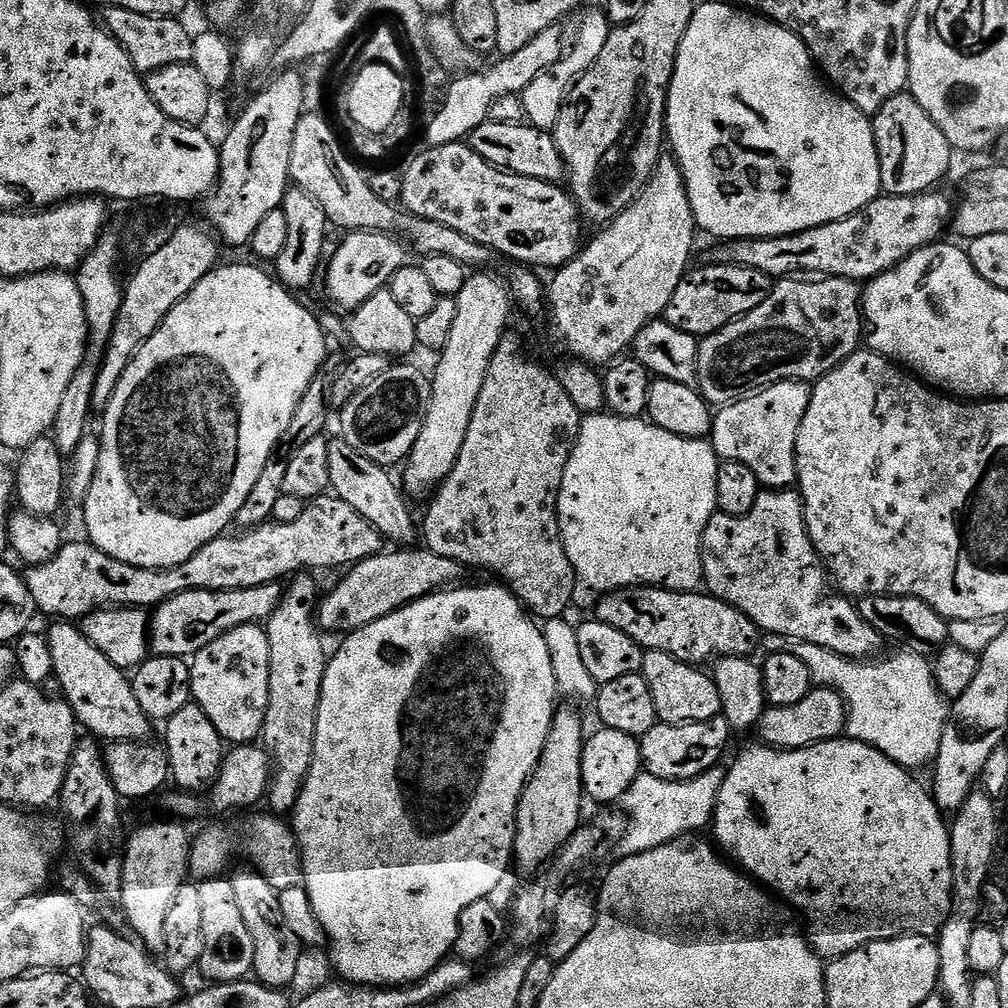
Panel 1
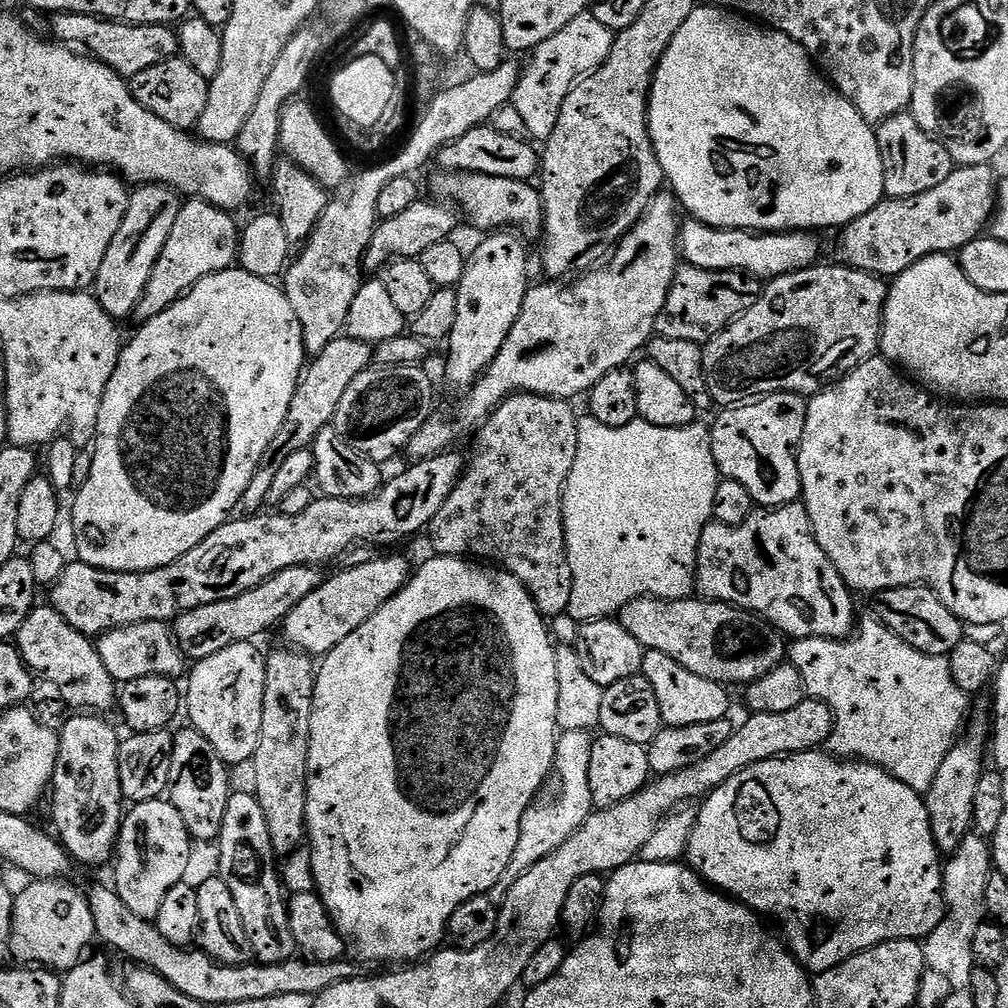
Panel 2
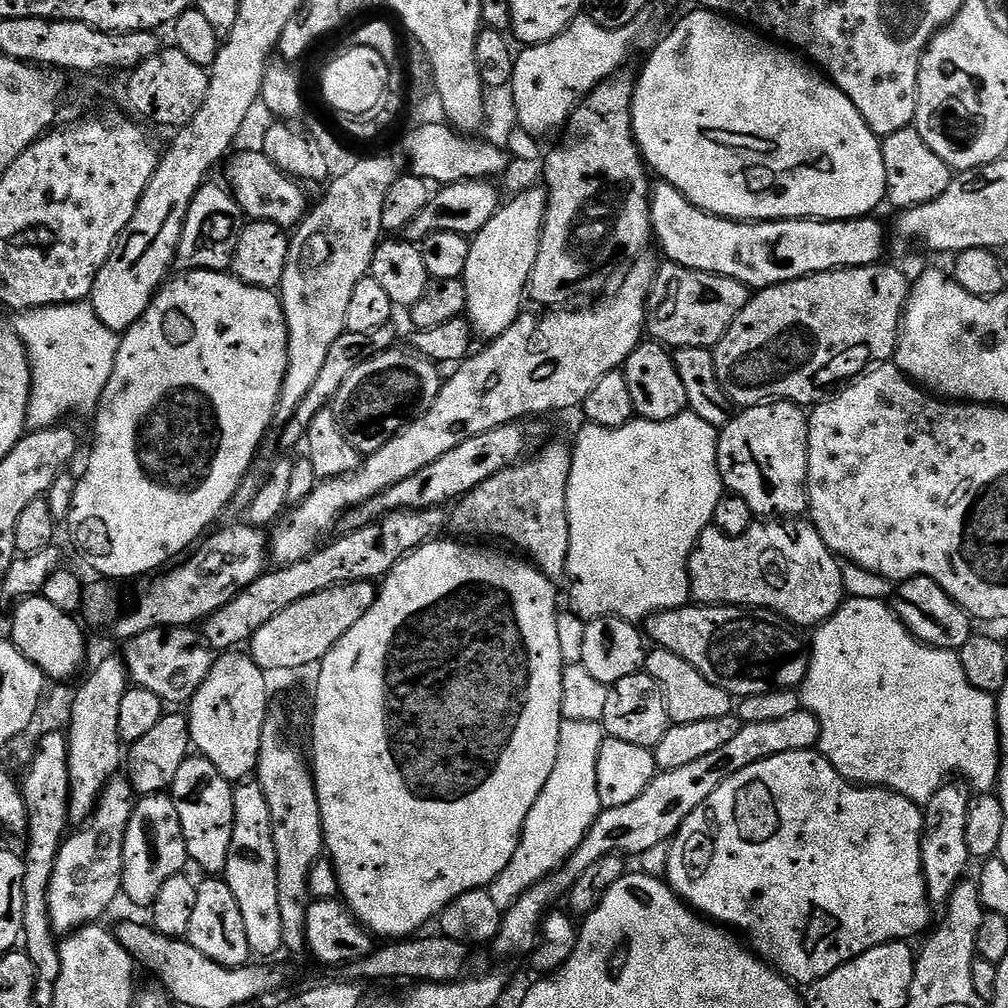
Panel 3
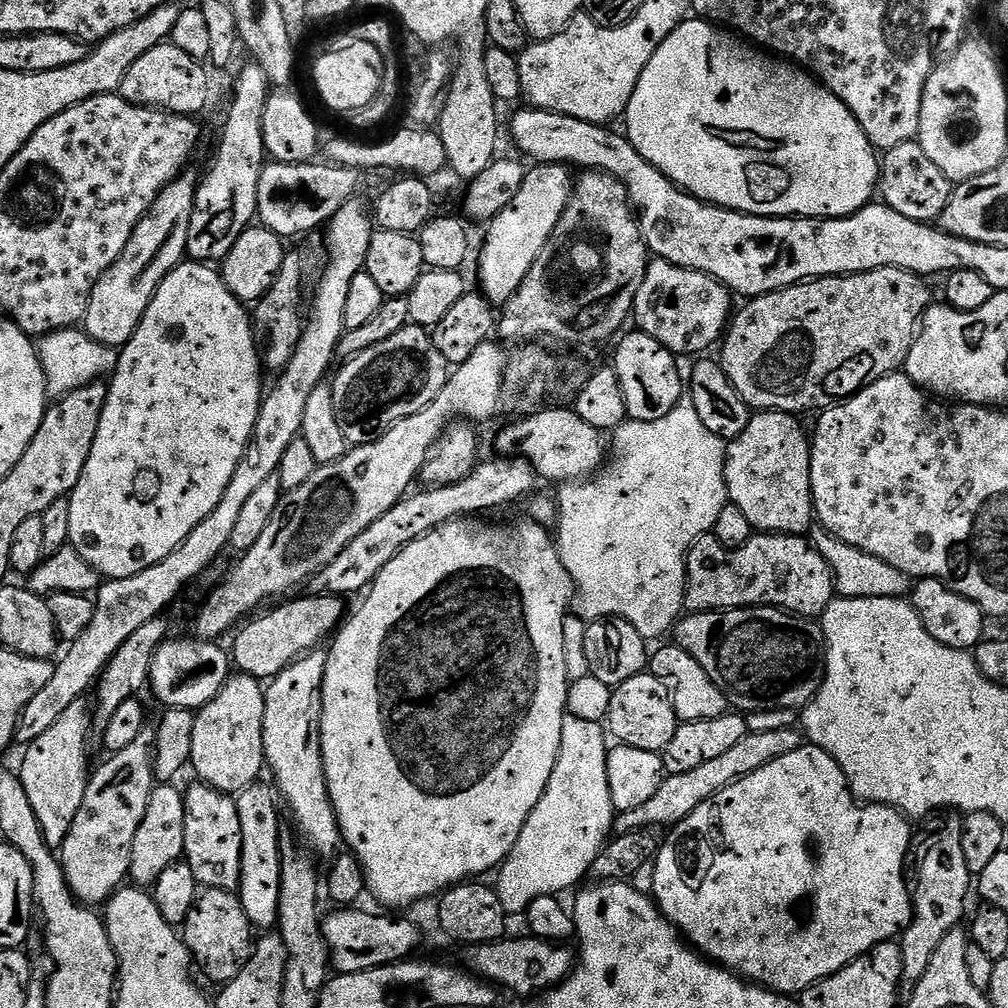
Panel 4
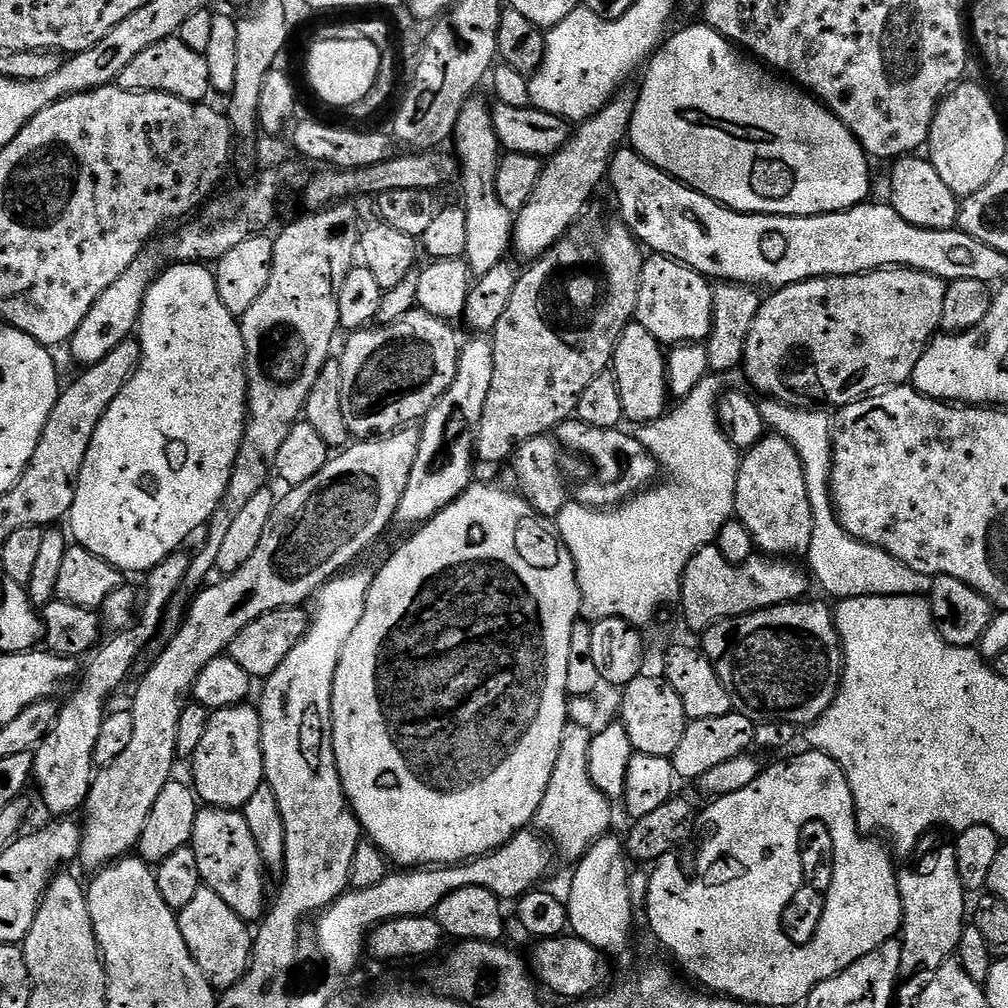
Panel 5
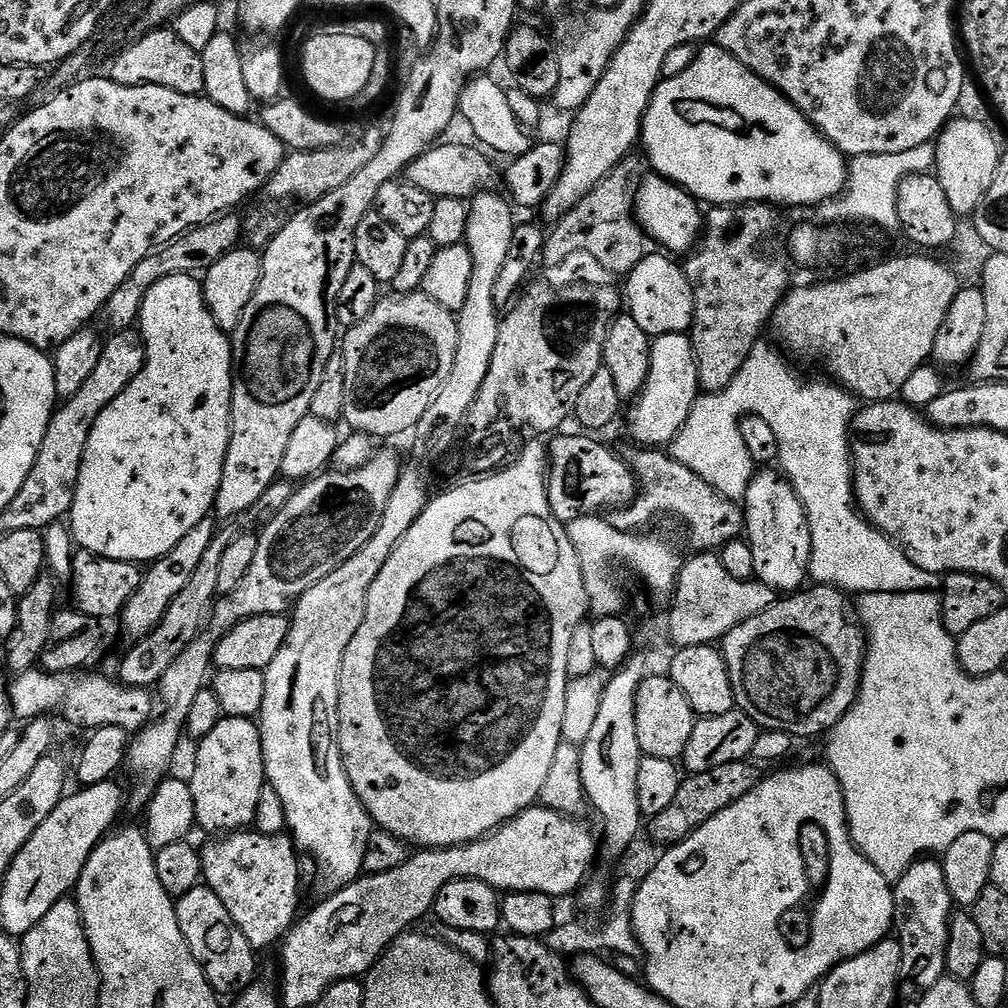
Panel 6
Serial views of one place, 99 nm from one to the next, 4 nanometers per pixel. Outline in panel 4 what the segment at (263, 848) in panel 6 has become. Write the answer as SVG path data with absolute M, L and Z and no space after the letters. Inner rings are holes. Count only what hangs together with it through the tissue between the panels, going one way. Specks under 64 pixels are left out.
M196 782L192 789L184 792L184 854L183 859L194 870L197 885L204 888L217 888L227 892L239 889L240 863L242 862L242 822L238 818L238 806L231 795L211 788L209 784Z

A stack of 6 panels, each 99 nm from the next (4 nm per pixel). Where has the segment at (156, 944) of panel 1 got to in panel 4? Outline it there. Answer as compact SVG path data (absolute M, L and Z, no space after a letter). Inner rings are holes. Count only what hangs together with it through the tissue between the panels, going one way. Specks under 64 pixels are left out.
M164 782L152 789L150 806L146 806L146 818L142 818L142 826L138 826L138 834L134 834L134 850L130 854L131 883L136 886L151 886L170 865L177 863L184 854L184 792L176 789L172 782Z

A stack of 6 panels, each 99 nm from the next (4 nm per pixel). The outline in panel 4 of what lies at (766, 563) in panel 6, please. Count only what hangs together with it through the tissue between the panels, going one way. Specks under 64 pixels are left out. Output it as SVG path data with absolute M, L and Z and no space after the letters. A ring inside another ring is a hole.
M757 411L746 430L726 444L728 499L750 518L753 529L760 534L804 536L814 524L810 482L812 445L809 433L804 433L796 420L799 419L790 412Z

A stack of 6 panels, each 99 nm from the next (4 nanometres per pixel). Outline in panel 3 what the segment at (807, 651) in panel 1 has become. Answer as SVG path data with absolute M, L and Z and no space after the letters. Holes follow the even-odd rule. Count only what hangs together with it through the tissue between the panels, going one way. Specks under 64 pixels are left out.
M870 598L845 599L839 610L815 629L814 635L816 637L811 637L810 640L808 673L798 689L800 703L803 711L812 712L820 723L820 755L825 756L834 766L834 770L838 770L838 774L842 774L845 780L857 786L890 788L921 806L927 805L931 796L955 777L952 776L955 772L960 775L957 777L967 781L977 793L988 794L997 787L1000 778L1000 731L996 725L996 696L978 690L978 686L970 686L970 678L966 678L966 670L962 670L962 662L955 651L931 648L930 645L923 644L910 635L906 626L885 601Z

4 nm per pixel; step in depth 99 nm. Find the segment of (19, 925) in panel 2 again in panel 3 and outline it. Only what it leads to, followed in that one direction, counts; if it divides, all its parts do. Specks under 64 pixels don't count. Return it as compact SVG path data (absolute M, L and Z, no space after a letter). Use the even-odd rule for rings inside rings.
M127 775L113 776L100 795L91 820L79 830L73 831L60 845L54 878L50 878L48 891L48 909L53 932L71 934L89 924L97 923L101 919L99 916L115 902L116 895L121 895L124 886L124 843L133 807L134 793Z

